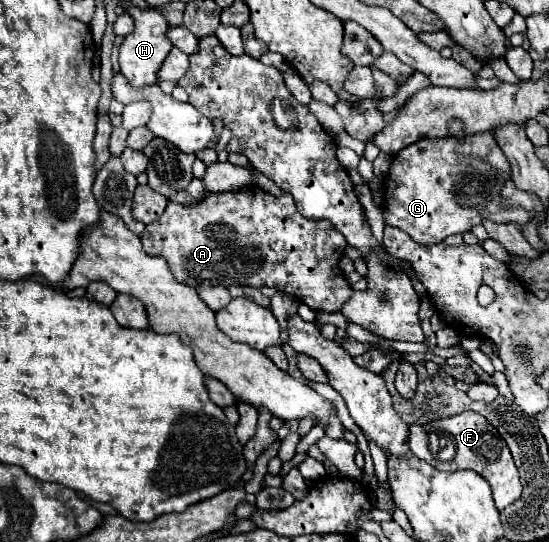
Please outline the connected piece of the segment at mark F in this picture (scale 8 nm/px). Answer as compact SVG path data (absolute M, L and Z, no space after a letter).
M463 412L451 418L433 420L429 424L411 424L409 446L411 452L435 466L437 470L473 470L481 474L493 490L493 500L499 510L507 508L521 496L521 482L513 464L511 452L501 434L477 412Z

